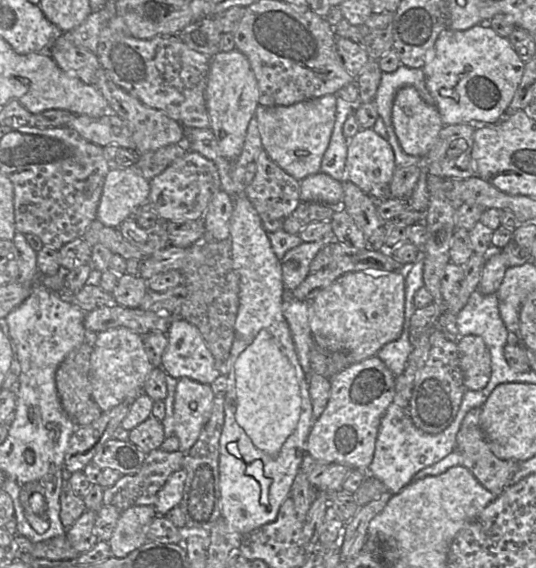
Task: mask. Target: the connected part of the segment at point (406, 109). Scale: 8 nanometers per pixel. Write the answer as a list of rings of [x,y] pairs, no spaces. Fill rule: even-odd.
[[[404,86],[397,91],[392,121],[403,151],[423,158],[444,126],[436,106],[427,104],[413,86]]]

